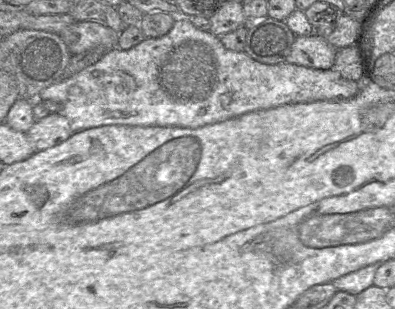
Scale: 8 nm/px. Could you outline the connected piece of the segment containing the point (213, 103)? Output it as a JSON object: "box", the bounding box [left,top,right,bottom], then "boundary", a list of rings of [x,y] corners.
{"box":[36,16,360,133],"boundary":[[[177,16],[172,29],[164,36],[146,38],[128,50],[108,50],[98,62],[42,90],[36,100],[60,102],[61,115],[67,118],[74,133],[104,125],[195,129],[285,104],[352,98],[360,86],[360,82],[345,79],[332,69],[319,70],[291,63],[260,63],[244,51],[227,49],[218,36],[196,28],[190,18]]]}

